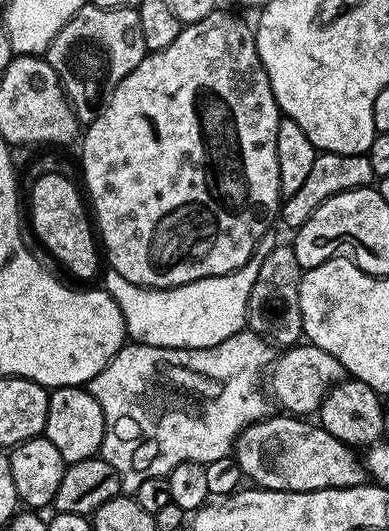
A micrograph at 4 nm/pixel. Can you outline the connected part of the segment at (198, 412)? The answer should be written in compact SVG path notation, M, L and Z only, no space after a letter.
M243 330L232 334L232 338L224 338L224 342L220 342L214 348L157 348L156 346L148 346L147 344L127 343L116 355L106 363L106 368L100 370L100 374L96 374L96 378L90 381L88 391L94 395L96 402L100 402L100 410L104 410L104 422L106 423L106 433L102 439L101 459L108 461L112 466L112 470L116 470L116 474L122 483L122 492L132 494L140 486L140 482L144 482L144 478L152 478L153 476L169 476L170 471L176 466L180 466L180 462L200 462L207 465L216 462L216 458L224 458L231 455L234 451L234 442L238 439L240 433L245 430L249 424L255 424L257 420L265 420L271 411L272 404L265 395L264 397L258 393L258 379L263 379L264 373L269 369L272 363L271 345L267 344L261 336L255 332Z

